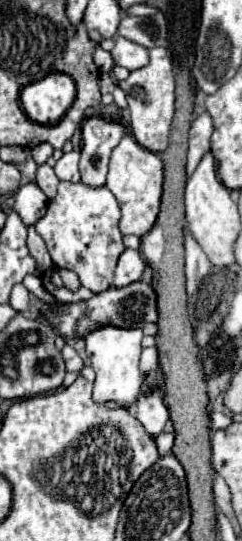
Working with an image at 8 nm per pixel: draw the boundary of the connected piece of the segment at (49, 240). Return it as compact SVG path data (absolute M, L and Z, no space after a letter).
M62 181L58 195L48 203L46 215L36 223L36 231L46 241L52 261L80 277L82 287L102 293L112 285L118 257L126 249L120 231L120 207L110 189L86 189L82 183Z

